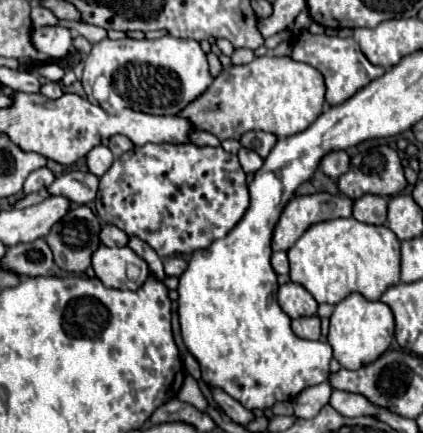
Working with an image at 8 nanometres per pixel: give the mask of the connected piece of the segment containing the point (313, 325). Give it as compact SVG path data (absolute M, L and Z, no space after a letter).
M298 317L292 321L292 331L302 339L320 339L320 317Z

